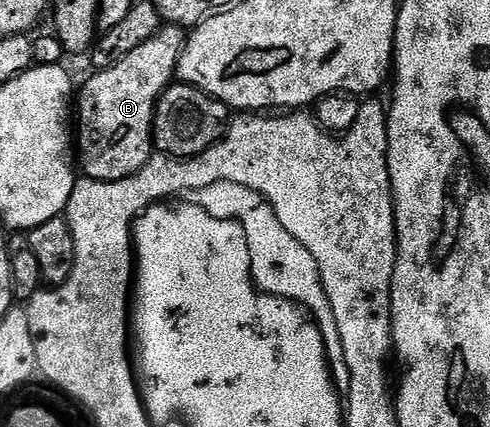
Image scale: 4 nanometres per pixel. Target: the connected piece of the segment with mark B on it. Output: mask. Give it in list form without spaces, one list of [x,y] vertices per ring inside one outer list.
[[[173,25],[163,26],[157,35],[148,37],[148,41],[144,41],[144,45],[139,45],[138,48],[132,49],[132,53],[128,53],[128,57],[120,57],[120,61],[116,61],[116,65],[112,65],[103,71],[95,70],[93,72],[94,76],[83,85],[82,92],[80,92],[79,95],[77,92],[76,107],[78,103],[78,135],[76,131],[76,163],[80,168],[81,174],[85,176],[85,178],[104,181],[105,183],[127,179],[136,174],[136,172],[138,172],[152,157],[152,144],[154,142],[154,110],[156,109],[160,96],[166,92],[166,88],[169,87],[171,83],[175,82],[176,72],[178,70],[178,59],[182,55],[182,49],[186,45],[187,38],[187,32],[183,30],[183,28],[175,27]]]

